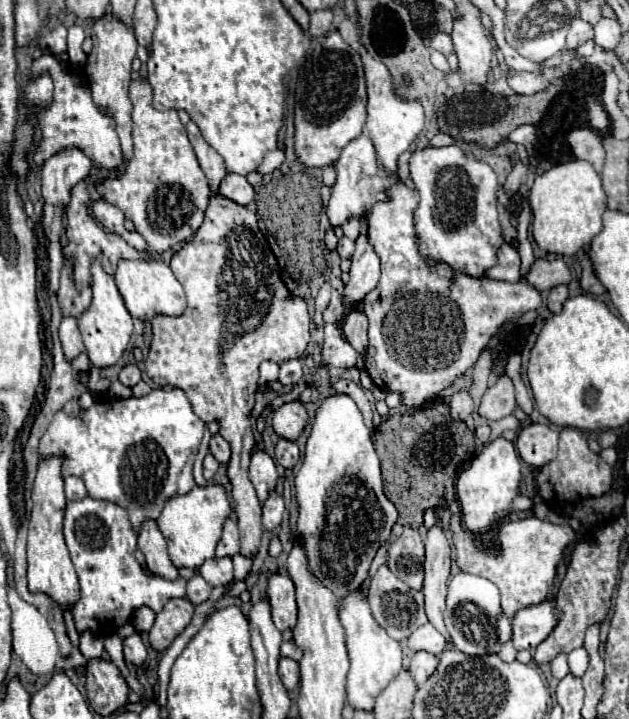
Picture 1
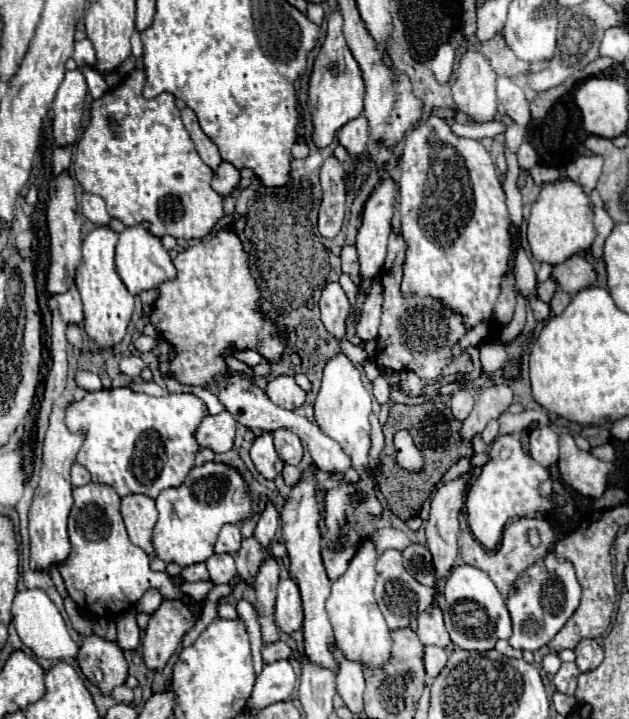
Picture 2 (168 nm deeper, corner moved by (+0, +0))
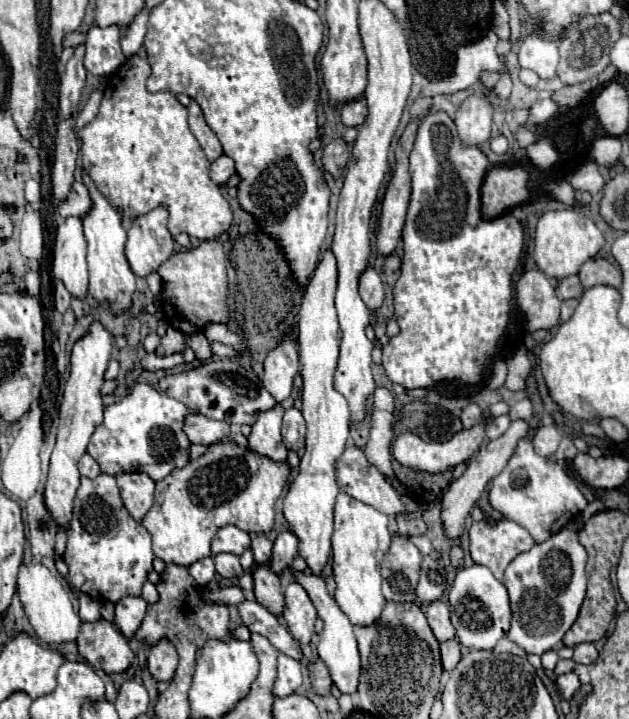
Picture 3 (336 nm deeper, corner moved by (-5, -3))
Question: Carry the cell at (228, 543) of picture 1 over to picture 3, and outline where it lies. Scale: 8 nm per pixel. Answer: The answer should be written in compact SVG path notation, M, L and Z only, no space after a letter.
M225 525L215 533L211 541L211 555L223 553L223 551L241 555L247 547L249 547L249 535L235 525Z

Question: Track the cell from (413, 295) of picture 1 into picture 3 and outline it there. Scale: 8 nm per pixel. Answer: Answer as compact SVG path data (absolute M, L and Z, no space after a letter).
M577 275L573 277L567 277L567 279L561 279L559 281L559 287L557 287L557 297L563 301L563 299L579 299L583 295L583 287L581 287L581 281Z

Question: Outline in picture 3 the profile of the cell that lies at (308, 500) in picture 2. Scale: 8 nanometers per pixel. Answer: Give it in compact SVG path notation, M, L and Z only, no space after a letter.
M331 249L321 253L321 259L305 289L303 305L297 317L299 335L299 363L303 377L301 411L307 421L307 449L301 457L299 471L285 495L283 515L289 521L291 531L299 535L299 555L307 561L309 569L319 575L331 557L331 535L333 535L333 505L339 493L335 463L349 441L349 407L347 399L335 391L333 375L339 359L339 323L335 313L335 291L337 291L337 259Z

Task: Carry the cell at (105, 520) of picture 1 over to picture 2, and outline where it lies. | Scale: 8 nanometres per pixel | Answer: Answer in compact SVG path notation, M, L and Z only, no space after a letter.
M86 484L74 488L74 506L68 518L68 534L72 552L64 564L58 566L66 590L78 608L92 616L116 618L132 608L146 590L154 588L164 600L180 600L184 596L194 602L202 602L212 582L178 582L168 574L150 570L150 556L128 540L126 526L120 514L120 496L104 484Z

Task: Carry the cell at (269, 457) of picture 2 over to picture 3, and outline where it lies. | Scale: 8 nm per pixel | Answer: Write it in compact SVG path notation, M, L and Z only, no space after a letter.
M275 405L273 409L267 411L259 411L255 423L251 425L251 435L247 437L249 449L253 449L259 455L267 455L269 459L285 461L287 449L281 441L281 417L283 417L281 405Z

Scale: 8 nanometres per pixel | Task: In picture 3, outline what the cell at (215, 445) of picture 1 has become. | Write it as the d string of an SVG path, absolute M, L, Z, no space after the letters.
M189 413L185 417L183 431L185 431L185 435L187 435L187 439L191 443L211 445L211 443L217 443L217 441L221 441L221 439L225 439L229 435L229 423Z

